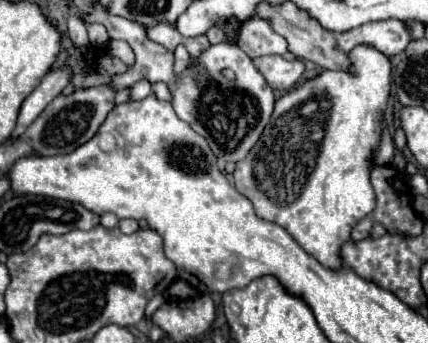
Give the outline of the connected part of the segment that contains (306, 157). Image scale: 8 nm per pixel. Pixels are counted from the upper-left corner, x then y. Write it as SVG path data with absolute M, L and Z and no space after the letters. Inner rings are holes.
M359 44L355 46L349 54L349 66L345 70L323 70L321 74L317 74L315 78L309 78L305 80L301 86L297 86L295 90L287 92L285 96L281 96L277 102L275 102L275 110L273 110L273 116L269 120L269 124L265 126L259 142L249 150L247 158L239 160L237 166L235 166L235 172L233 172L233 178L235 178L235 188L253 202L255 206L255 214L267 222L273 222L273 224L279 224L281 228L285 228L295 240L297 244L307 252L311 254L313 258L317 258L325 268L329 270L339 270L341 268L341 246L351 240L351 230L357 226L359 220L363 220L367 214L373 212L375 208L375 192L373 192L373 186L371 186L371 170L375 166L375 154L377 154L377 148L381 144L381 136L383 136L383 116L385 116L385 110L387 110L387 102L389 102L389 94L391 94L391 58L383 52L379 52L377 48L369 46L369 44Z

